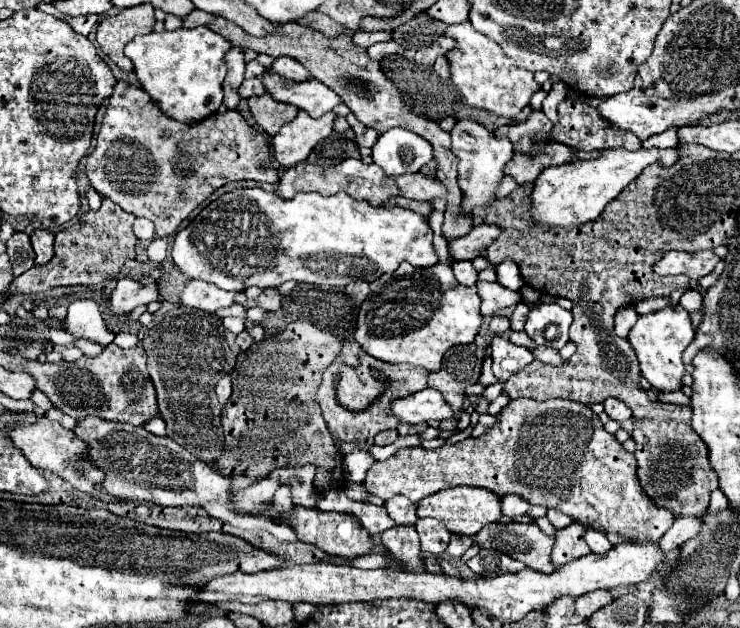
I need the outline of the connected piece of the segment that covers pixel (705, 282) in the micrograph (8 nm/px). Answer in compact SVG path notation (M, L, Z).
M721 260L716 267L714 268L714 270L712 272L710 272L709 274L707 274L706 276L704 276L702 279L700 279L698 281L698 283L700 283L700 286L702 288L709 288L712 285L714 285L716 283L716 281L718 280L719 276L721 275L722 271L724 270L724 261Z

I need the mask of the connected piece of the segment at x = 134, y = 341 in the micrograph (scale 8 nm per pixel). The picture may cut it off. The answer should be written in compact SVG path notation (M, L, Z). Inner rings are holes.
M118 333L118 335L114 337L114 343L116 343L118 347L122 347L122 349L130 349L130 347L138 345L138 337L132 335L132 333Z

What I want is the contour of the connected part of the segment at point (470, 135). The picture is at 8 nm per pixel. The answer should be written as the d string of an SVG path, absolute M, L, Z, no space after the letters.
M462 119L450 131L452 153L460 159L458 163L458 185L462 189L462 211L468 215L476 207L490 207L496 201L496 189L504 177L504 167L512 159L514 149L508 139L496 139L486 127L476 121Z

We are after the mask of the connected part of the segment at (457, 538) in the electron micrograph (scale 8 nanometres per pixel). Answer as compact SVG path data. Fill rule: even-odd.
M452 534L446 552L454 557L461 557L472 545L474 541L470 536Z

